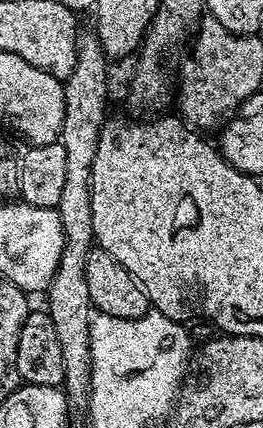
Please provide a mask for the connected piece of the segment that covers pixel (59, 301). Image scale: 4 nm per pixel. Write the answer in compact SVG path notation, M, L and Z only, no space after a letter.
M95 32L81 33L76 48L74 72L63 79L64 119L58 141L66 148L66 185L56 205L62 220L64 247L54 280L46 291L46 309L54 320L58 340L62 343L62 360L66 367L64 385L69 403L87 403L92 393L92 357L90 356L90 324L94 307L90 288L86 288L86 256L94 249L94 216L90 212L90 184L94 168L94 152L98 152L98 136L102 132L108 110L108 65L110 60Z

